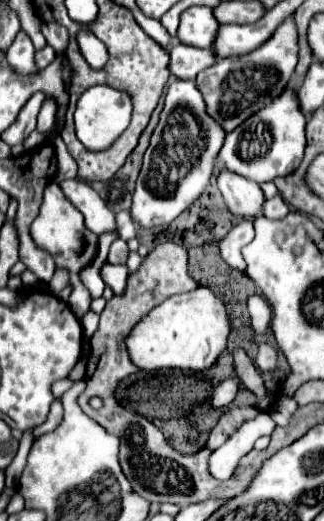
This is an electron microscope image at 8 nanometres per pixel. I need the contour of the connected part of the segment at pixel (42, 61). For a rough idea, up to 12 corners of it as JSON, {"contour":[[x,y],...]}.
{"contour":[[51,45],[35,51],[35,65],[45,67],[57,57]]}

